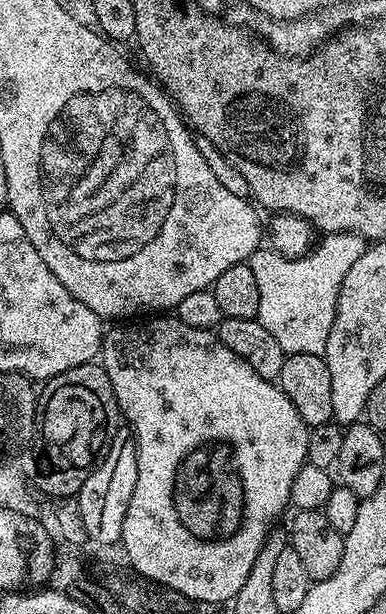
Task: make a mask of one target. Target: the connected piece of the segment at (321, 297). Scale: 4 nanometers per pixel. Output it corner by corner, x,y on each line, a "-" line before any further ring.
347,232
326,234
308,254
288,259
272,249
258,249
247,262
259,284
258,321
279,341
286,355
311,353
324,356
328,334
336,317
337,298
351,265
365,253
367,240

